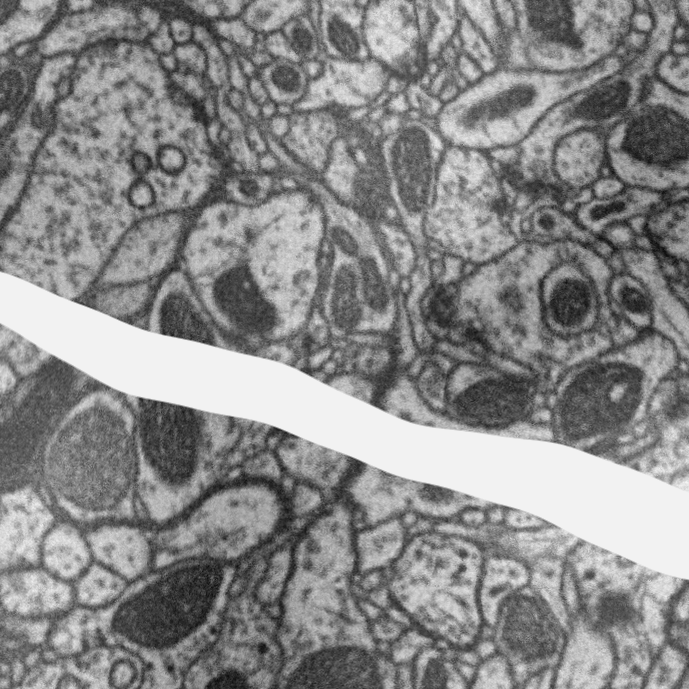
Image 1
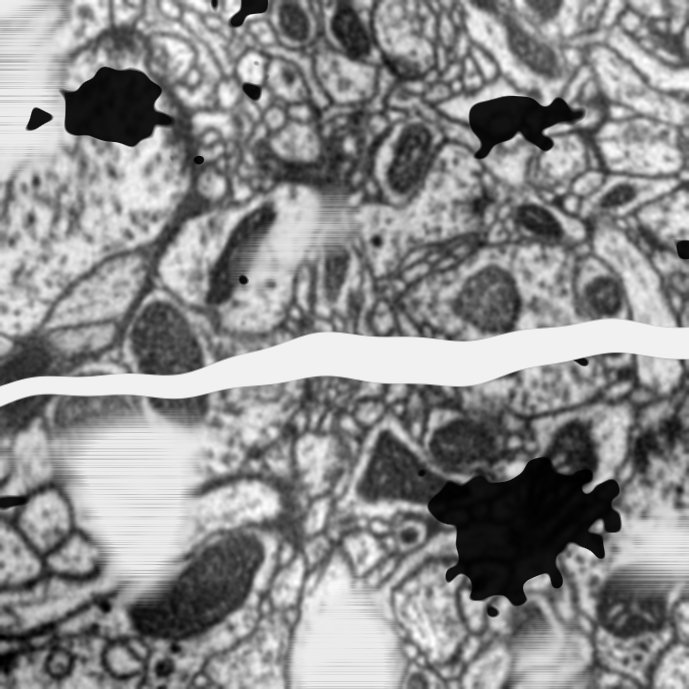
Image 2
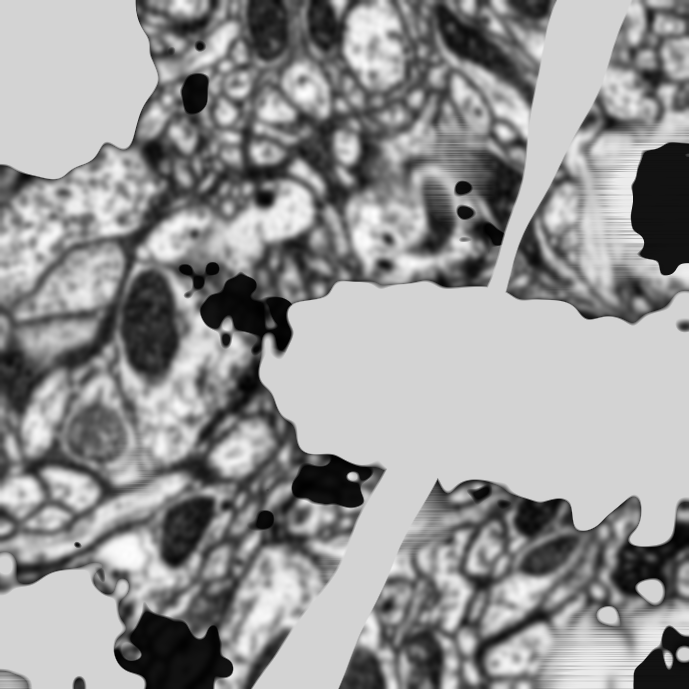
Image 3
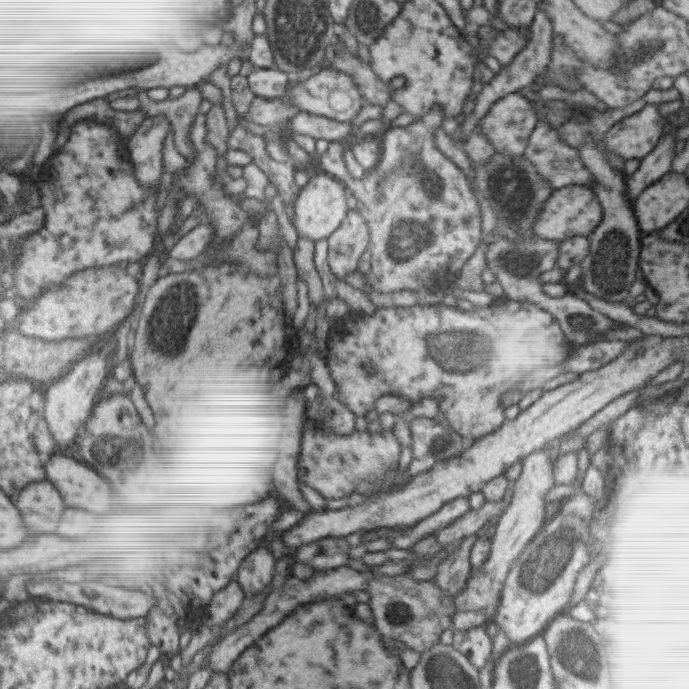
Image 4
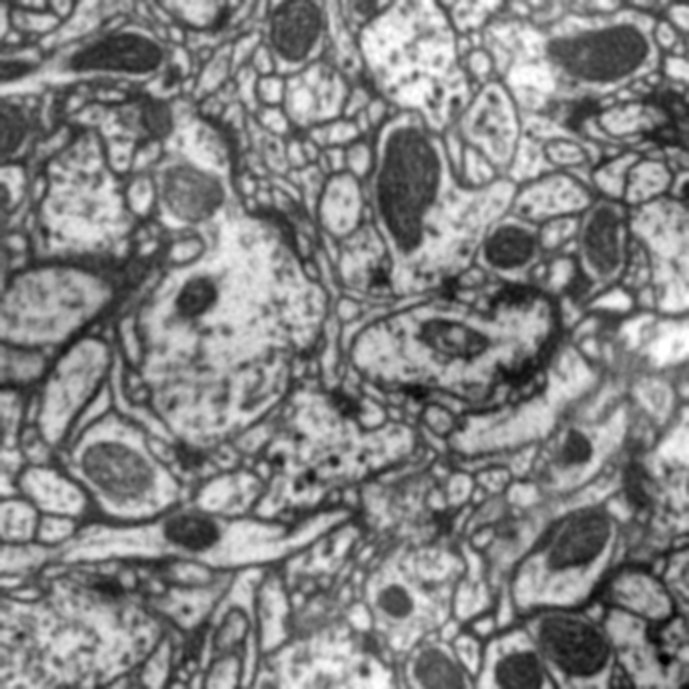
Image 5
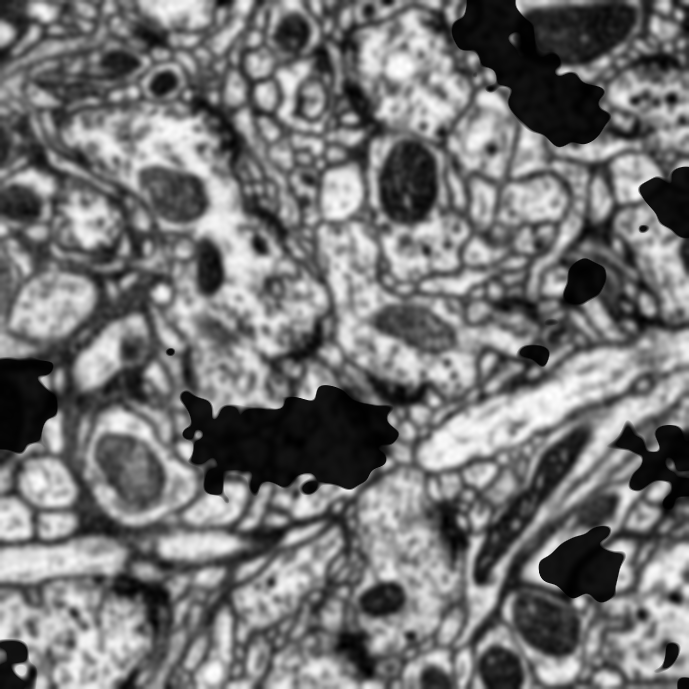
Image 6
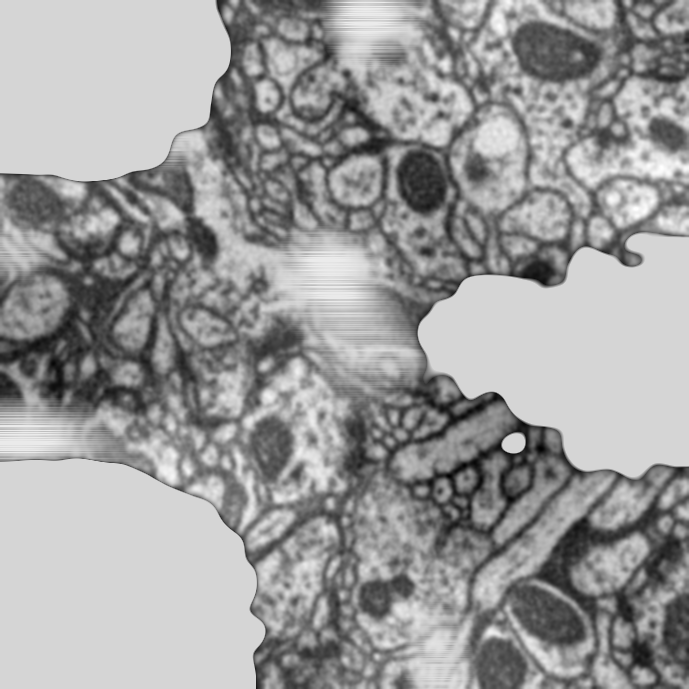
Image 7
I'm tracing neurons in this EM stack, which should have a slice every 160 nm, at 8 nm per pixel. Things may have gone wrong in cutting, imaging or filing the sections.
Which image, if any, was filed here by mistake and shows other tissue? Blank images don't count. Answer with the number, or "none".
none

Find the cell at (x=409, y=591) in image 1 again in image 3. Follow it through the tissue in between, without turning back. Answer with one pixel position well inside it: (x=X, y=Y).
(x=440, y=555)

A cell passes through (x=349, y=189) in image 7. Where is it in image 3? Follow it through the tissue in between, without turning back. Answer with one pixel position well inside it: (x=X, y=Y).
(x=229, y=248)

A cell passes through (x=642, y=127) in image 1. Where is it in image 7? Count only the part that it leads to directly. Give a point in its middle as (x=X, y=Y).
(x=624, y=203)

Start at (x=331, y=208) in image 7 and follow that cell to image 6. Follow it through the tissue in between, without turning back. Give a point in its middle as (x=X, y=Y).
(x=304, y=182)

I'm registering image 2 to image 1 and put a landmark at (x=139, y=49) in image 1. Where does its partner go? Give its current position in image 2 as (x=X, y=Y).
(x=129, y=34)

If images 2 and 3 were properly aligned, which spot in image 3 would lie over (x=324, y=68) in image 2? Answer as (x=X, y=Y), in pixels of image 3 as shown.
(x=297, y=81)

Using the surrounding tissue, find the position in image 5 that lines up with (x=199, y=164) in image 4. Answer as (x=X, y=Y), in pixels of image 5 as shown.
(x=202, y=172)

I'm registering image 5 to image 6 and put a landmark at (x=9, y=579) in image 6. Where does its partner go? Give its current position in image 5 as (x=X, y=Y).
(x=6, y=570)

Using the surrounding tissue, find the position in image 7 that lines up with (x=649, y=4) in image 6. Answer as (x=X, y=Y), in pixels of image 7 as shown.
(x=651, y=24)

